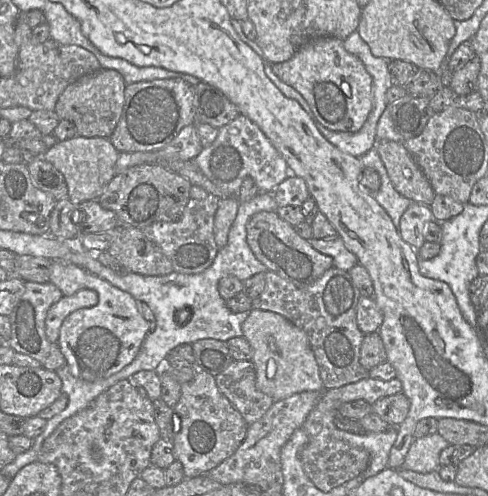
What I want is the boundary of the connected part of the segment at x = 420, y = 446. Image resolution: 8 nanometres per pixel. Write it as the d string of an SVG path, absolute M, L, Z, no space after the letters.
M438 433L414 439L401 468L418 473L438 471L440 452L448 445Z

